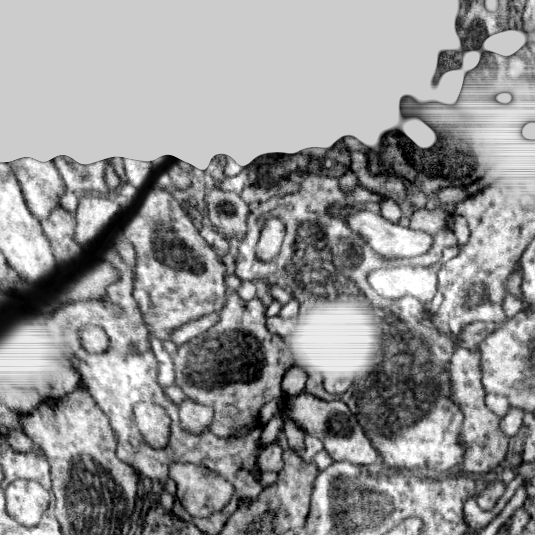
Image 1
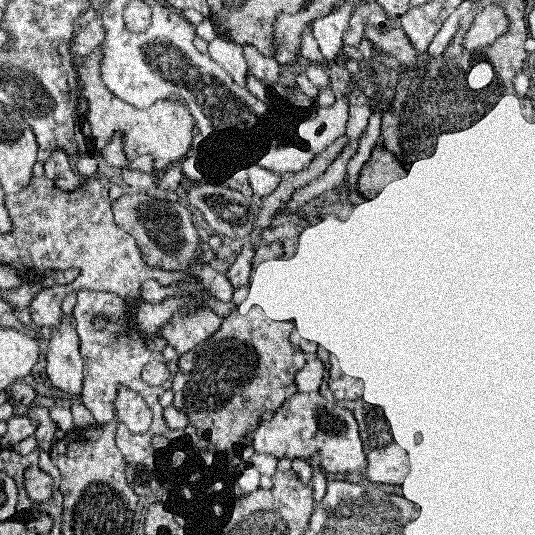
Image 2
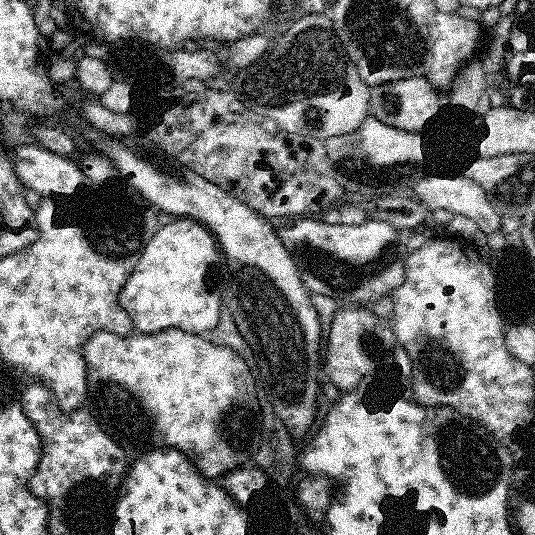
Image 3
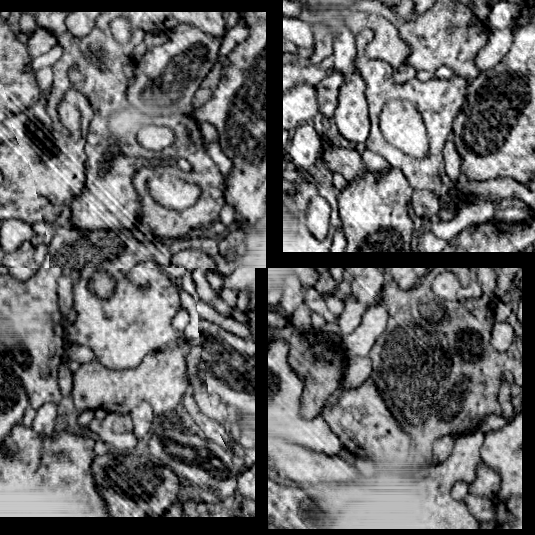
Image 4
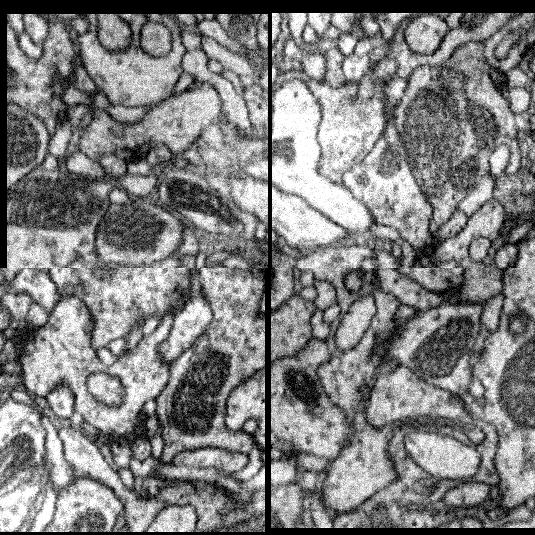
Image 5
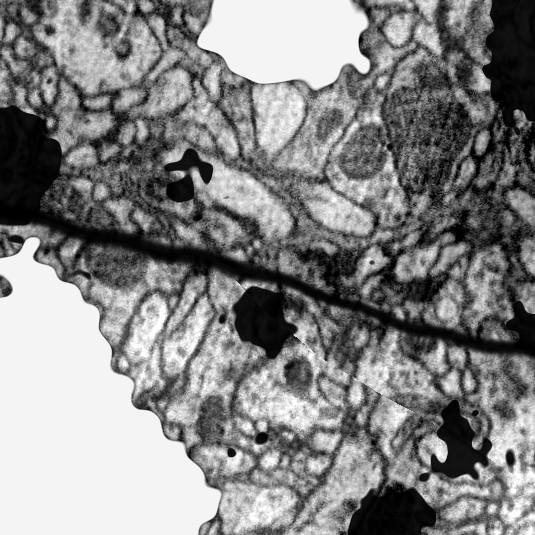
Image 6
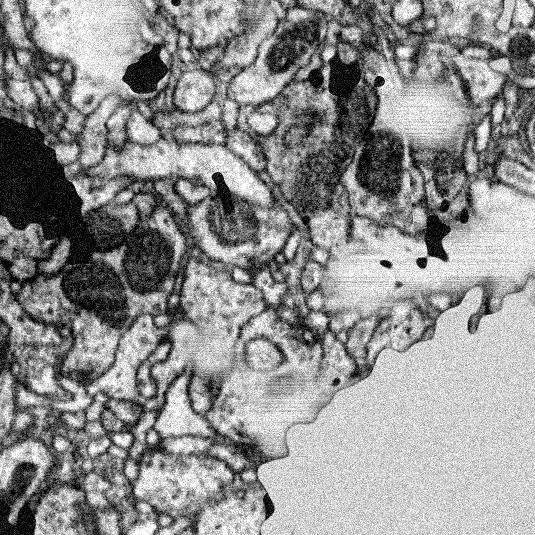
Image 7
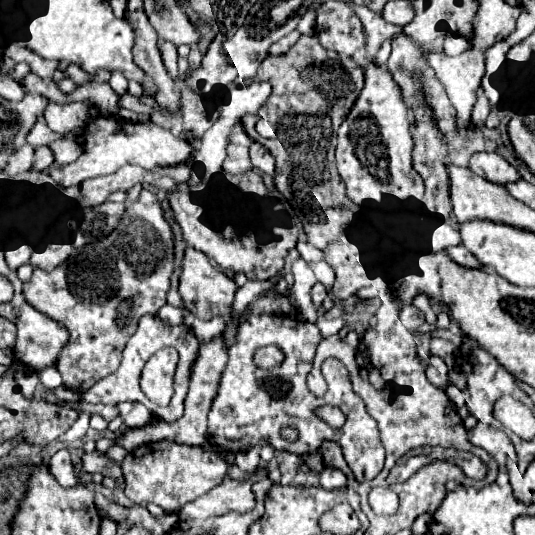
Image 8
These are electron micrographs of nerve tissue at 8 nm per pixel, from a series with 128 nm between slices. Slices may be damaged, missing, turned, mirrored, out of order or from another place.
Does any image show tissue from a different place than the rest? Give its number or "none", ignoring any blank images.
3

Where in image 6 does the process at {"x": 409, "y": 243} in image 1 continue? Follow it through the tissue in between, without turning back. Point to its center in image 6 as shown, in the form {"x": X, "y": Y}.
{"x": 240, "y": 192}

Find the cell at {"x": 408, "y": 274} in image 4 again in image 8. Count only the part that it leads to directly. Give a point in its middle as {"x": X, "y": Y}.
{"x": 400, "y": 12}

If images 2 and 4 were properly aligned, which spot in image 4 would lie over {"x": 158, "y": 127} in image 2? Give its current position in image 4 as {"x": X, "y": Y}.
{"x": 148, "y": 389}

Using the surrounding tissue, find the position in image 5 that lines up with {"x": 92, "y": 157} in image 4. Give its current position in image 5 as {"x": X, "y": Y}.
{"x": 368, "y": 419}

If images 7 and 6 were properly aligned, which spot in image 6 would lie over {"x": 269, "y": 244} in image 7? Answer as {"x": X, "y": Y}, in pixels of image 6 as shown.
{"x": 248, "y": 239}

